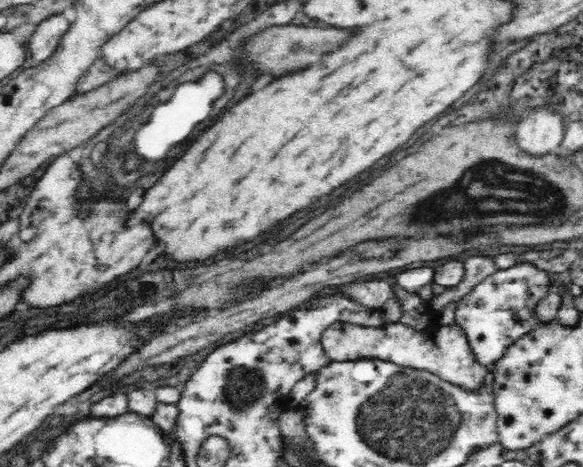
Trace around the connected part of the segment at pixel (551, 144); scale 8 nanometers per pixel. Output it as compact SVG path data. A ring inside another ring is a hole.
M536 109L536 113L514 127L516 145L529 156L552 157L562 141L563 130L558 113L550 109Z

